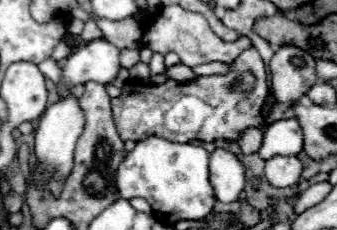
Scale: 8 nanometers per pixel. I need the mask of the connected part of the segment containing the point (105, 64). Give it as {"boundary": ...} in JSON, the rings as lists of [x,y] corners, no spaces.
{"boundary":[[[105,38],[93,40],[73,52],[63,64],[63,80],[69,86],[85,84],[89,80],[109,84],[119,72],[119,48]]]}

